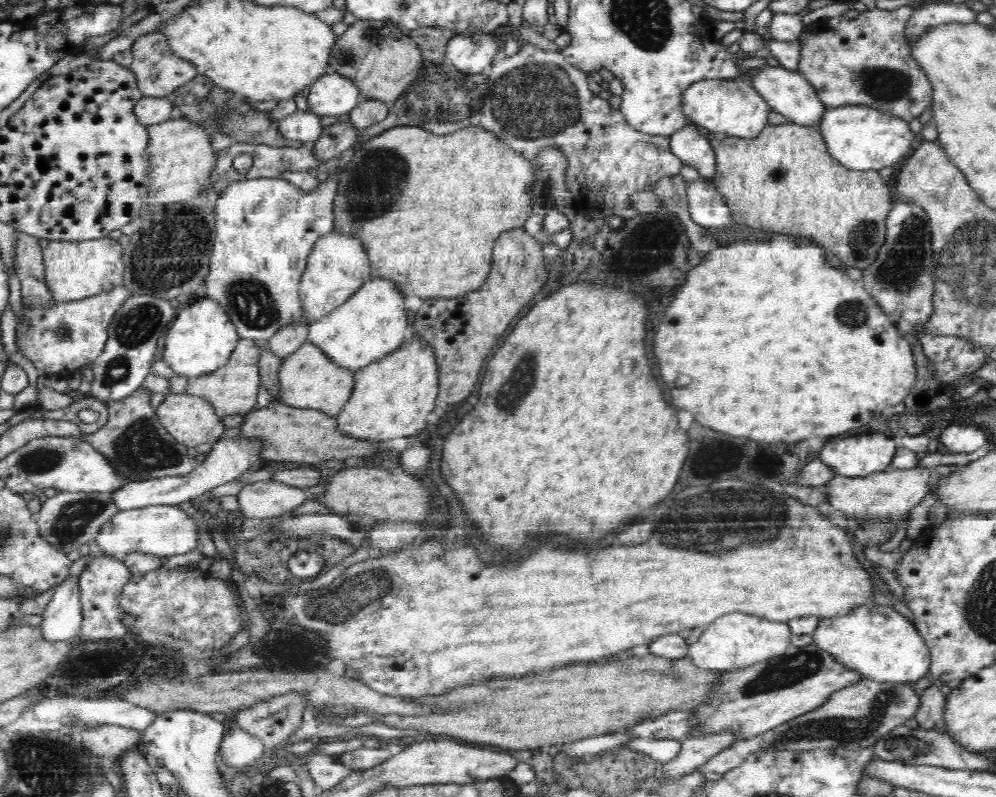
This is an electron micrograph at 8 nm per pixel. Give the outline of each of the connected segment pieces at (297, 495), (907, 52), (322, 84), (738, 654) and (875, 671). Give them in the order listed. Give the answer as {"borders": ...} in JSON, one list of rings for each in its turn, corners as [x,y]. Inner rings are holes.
{"borders":[[[[270,478],[245,485],[237,500],[247,518],[280,517],[313,498],[307,489]]],[[[910,4],[894,10],[862,10],[855,19],[845,16],[833,17],[805,26],[797,42],[803,46],[798,70],[817,88],[816,92],[828,107],[864,104],[879,108],[884,112],[911,121],[919,117],[926,108],[933,104],[934,89],[924,67],[915,59],[908,41],[904,38],[904,24],[912,16]]],[[[333,71],[320,74],[310,84],[307,106],[321,116],[336,116],[349,113],[360,97],[359,88],[348,77]]],[[[739,611],[730,612],[706,628],[698,641],[689,646],[688,656],[700,668],[743,669],[784,653],[792,645],[792,634],[788,622],[767,620]]],[[[872,600],[860,602],[848,613],[820,618],[814,641],[842,664],[860,671],[864,679],[916,682],[929,670],[929,649],[915,624],[893,606],[882,606]]]]}

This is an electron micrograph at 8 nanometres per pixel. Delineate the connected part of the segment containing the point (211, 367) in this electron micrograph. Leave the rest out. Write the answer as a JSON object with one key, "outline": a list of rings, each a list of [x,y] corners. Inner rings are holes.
{"outline":[[[199,292],[189,304],[181,305],[169,328],[165,331],[163,360],[176,374],[200,376],[223,367],[241,339],[225,306],[215,298]]]}

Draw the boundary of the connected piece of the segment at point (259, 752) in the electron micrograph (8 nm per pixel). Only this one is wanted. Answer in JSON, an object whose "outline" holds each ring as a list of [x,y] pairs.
{"outline":[[[238,727],[231,729],[223,736],[220,750],[222,763],[239,770],[252,768],[255,762],[264,754],[262,741],[242,732]]]}

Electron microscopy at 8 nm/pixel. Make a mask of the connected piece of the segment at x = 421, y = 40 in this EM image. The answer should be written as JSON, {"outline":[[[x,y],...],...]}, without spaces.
{"outline":[[[423,26],[408,32],[416,41],[425,63],[440,61],[445,56],[446,40],[453,31],[439,26]]]}

